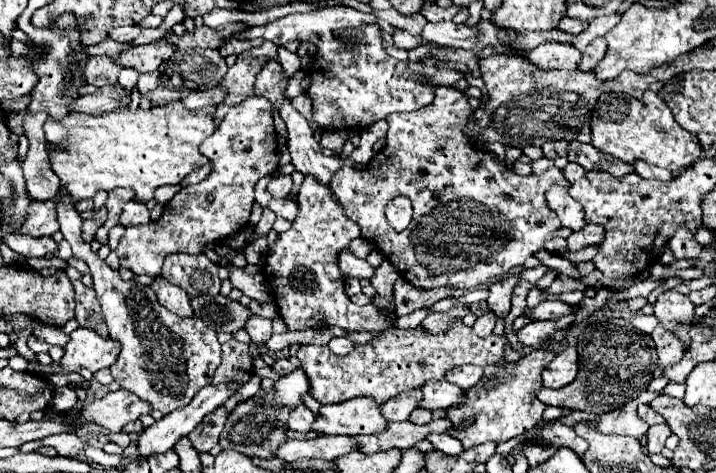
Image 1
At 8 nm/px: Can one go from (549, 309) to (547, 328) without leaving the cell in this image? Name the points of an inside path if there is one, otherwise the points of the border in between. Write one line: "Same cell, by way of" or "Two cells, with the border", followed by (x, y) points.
Two cells, with the border (532, 322), (560, 319), (562, 316), (568, 315), (571, 312), (571, 308), (569, 307), (569, 305)

